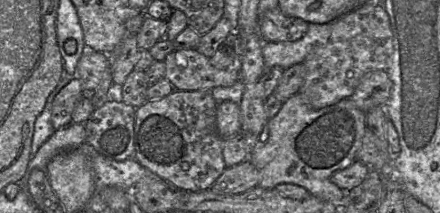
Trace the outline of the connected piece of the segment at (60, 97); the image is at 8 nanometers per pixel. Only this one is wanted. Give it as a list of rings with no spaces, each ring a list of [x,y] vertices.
[[[71,79],[56,95],[51,107],[51,125],[54,131],[72,123],[72,112],[77,101],[83,97],[79,79]]]

